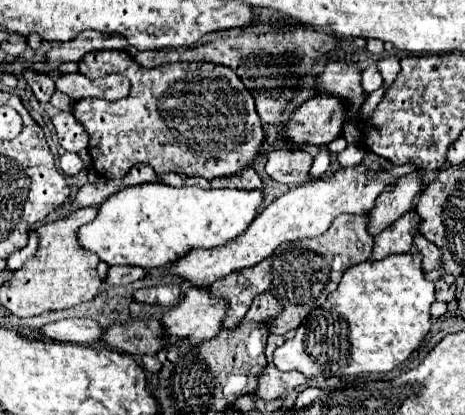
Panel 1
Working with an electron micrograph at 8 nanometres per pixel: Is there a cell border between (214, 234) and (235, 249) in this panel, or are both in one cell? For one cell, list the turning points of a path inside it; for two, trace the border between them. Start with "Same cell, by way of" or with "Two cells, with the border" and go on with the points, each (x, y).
Two cells, with the border (183, 259), (191, 251), (217, 248), (227, 244), (230, 240), (235, 240), (238, 236), (242, 235), (242, 232), (248, 229), (248, 226), (257, 216)

